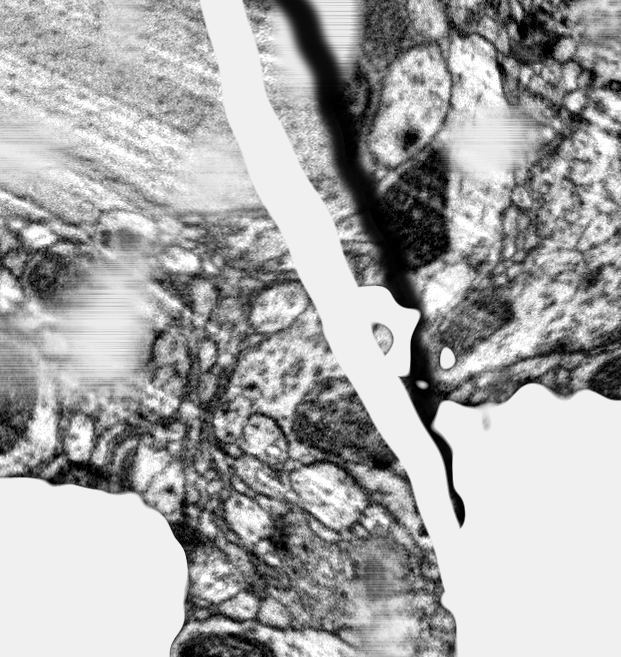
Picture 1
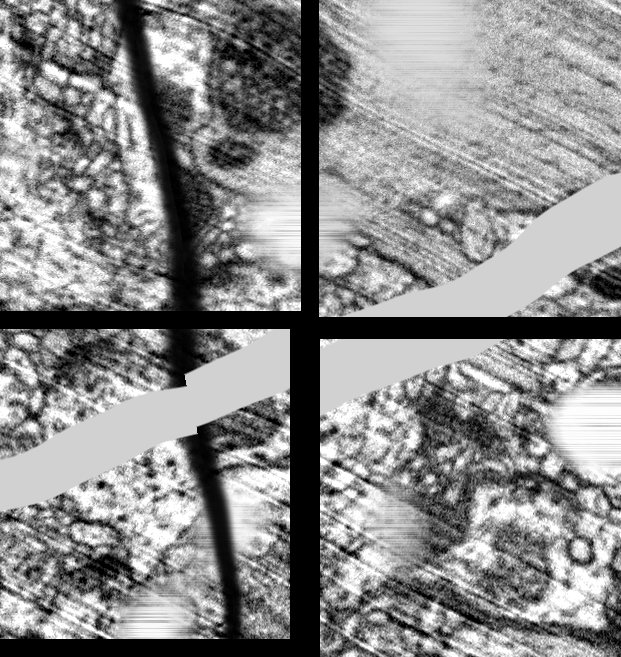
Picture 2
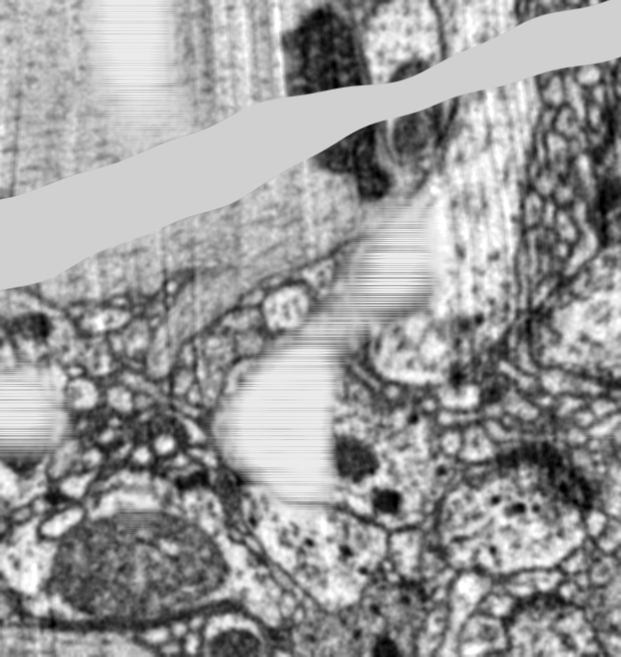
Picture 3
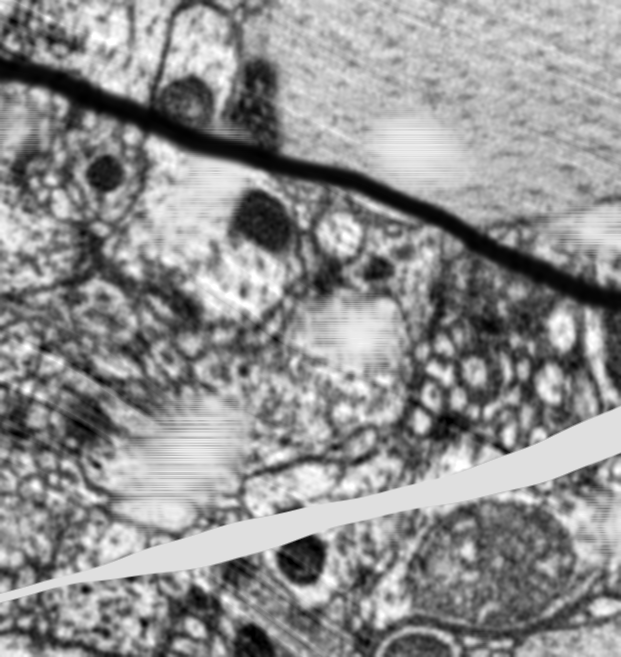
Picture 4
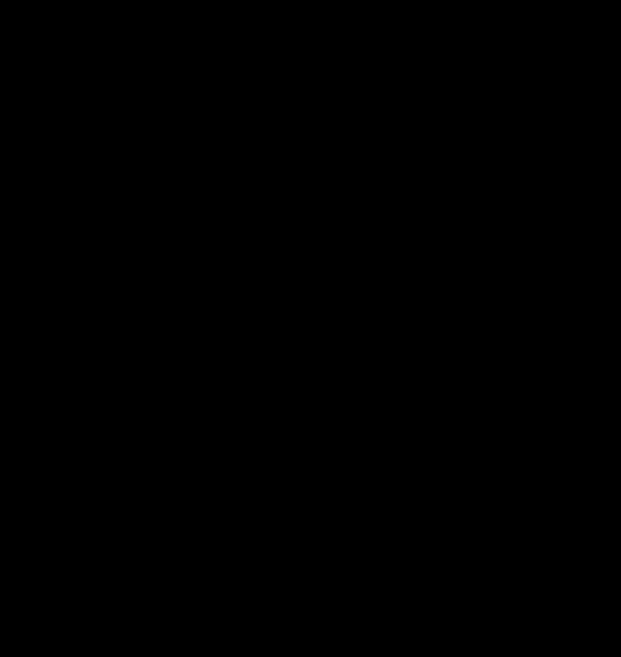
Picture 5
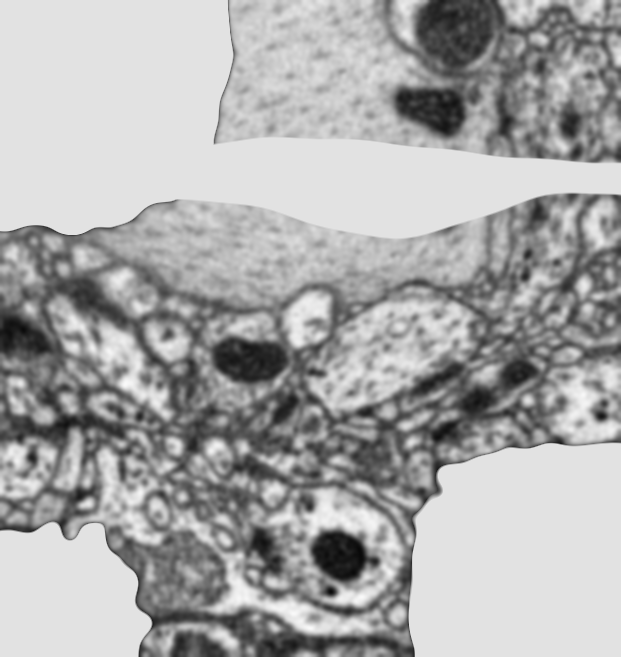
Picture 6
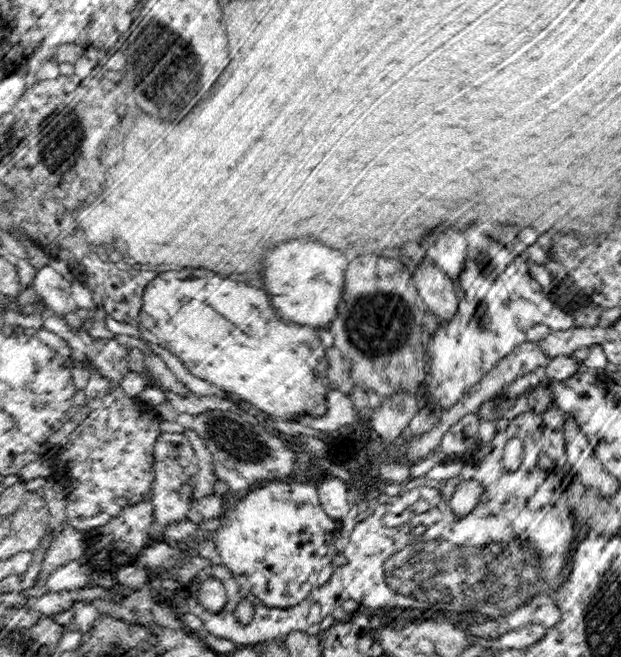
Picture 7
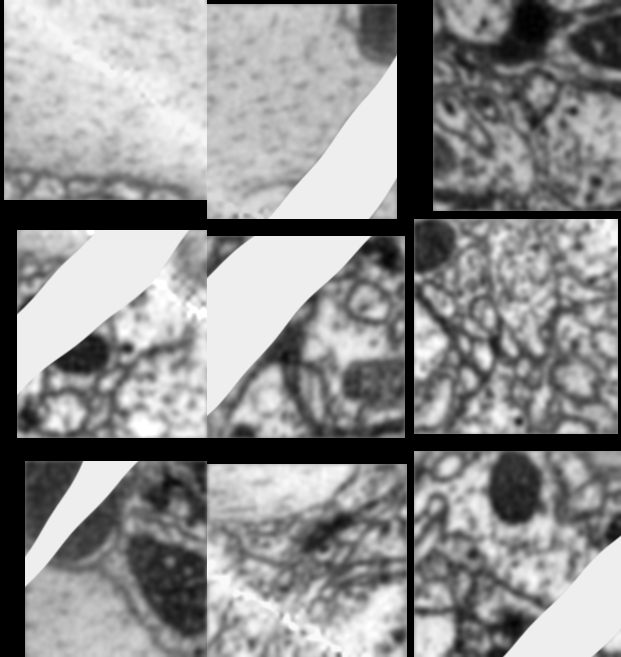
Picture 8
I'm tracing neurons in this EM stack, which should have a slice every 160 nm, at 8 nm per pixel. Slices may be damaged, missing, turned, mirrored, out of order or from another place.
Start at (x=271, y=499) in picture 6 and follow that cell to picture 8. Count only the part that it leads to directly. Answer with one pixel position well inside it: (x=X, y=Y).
(x=541, y=93)

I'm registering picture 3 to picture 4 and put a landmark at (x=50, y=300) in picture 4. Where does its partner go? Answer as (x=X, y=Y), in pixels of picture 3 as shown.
(x=568, y=379)

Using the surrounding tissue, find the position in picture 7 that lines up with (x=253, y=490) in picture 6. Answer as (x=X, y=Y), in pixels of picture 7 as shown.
(x=358, y=485)

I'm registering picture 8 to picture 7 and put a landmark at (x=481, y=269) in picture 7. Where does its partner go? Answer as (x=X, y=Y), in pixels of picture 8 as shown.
(x=518, y=484)

